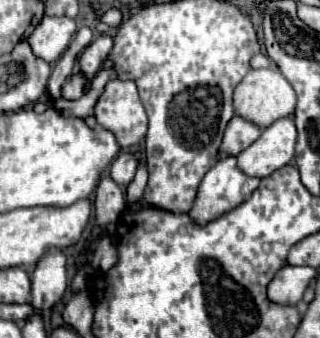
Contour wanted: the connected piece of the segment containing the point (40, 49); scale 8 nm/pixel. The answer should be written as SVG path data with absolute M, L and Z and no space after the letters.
M44 17L34 33L28 37L28 43L36 57L54 63L68 49L72 35L76 33L76 23L70 17Z

